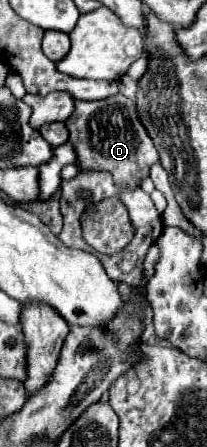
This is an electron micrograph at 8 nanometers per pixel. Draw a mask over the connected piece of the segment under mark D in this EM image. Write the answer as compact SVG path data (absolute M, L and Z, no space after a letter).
M120 93L104 101L76 101L76 109L66 121L66 129L70 131L68 141L76 149L78 169L108 171L116 185L124 185L124 189L138 189L140 181L150 175L150 165L160 163L156 147L140 123L136 103Z

